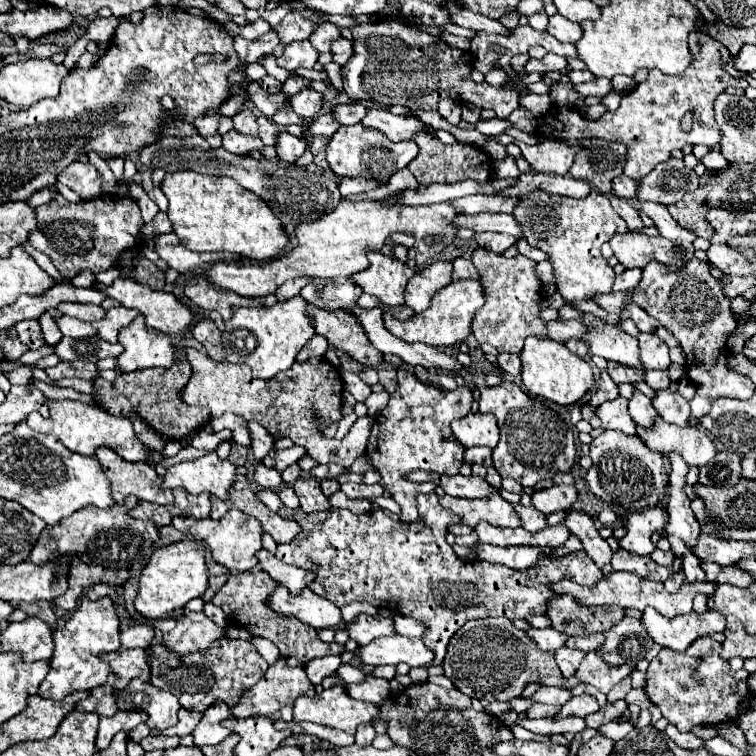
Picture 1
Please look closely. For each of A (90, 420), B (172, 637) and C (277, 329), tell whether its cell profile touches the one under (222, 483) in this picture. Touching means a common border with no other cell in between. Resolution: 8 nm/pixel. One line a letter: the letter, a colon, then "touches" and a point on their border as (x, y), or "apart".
A: touches (188, 460)
B: apart
C: apart

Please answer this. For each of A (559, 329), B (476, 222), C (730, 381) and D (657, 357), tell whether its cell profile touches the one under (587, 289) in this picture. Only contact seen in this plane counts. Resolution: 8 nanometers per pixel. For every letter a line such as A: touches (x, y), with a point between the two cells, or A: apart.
A: apart
B: touches (519, 222)
C: touches (601, 293)
D: apart

